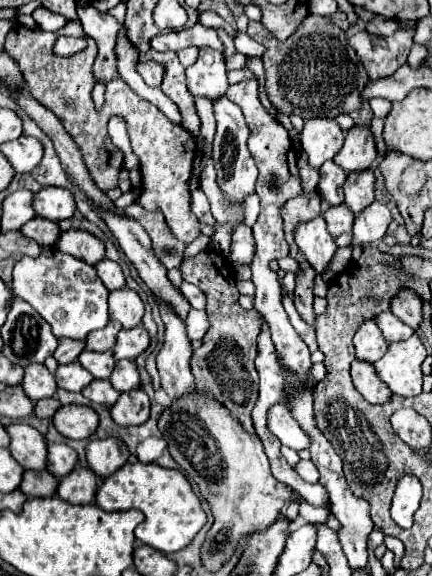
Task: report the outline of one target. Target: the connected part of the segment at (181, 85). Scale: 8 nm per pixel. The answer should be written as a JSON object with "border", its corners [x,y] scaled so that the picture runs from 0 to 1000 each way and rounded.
{"border":[[[345,85],[340,92],[326,92],[326,99],[322,99],[322,109],[336,109],[336,106],[359,106],[382,120],[382,127],[377,127],[377,161],[414,186],[419,203],[424,203],[419,217],[438,231],[461,231],[465,214],[461,214],[451,182],[447,182],[447,165],[438,161],[433,144],[428,144],[428,116],[414,109],[410,95],[400,89],[373,92],[373,89]]]}

